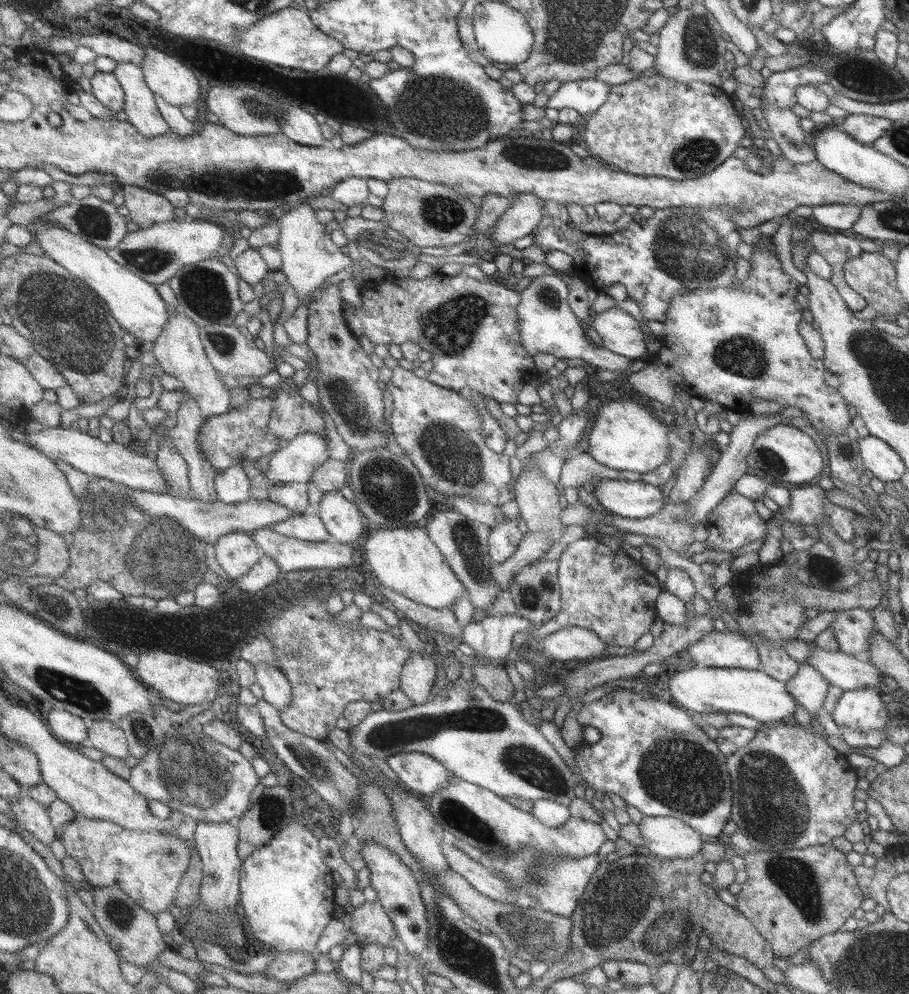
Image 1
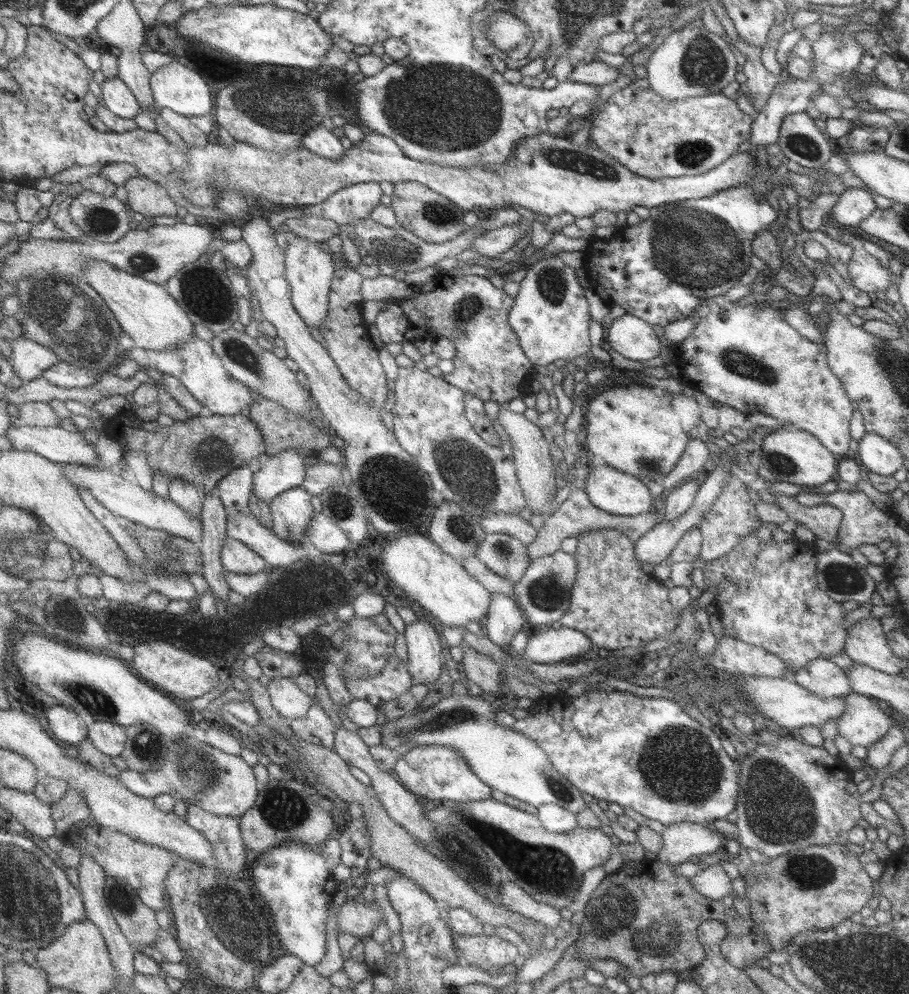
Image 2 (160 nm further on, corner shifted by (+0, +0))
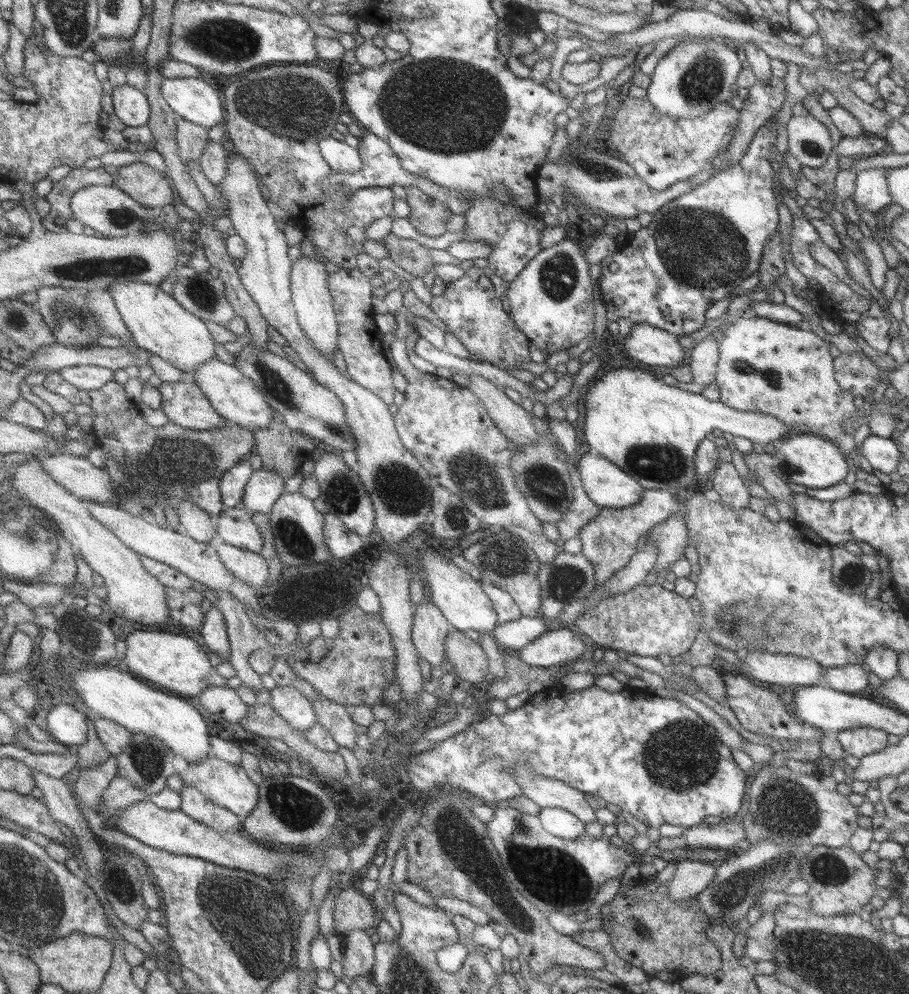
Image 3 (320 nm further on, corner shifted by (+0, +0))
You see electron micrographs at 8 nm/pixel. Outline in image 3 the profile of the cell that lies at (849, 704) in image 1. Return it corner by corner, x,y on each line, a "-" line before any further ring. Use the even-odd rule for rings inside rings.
861,727
842,730
836,734
836,739
846,755
860,759
885,747
887,735
882,730

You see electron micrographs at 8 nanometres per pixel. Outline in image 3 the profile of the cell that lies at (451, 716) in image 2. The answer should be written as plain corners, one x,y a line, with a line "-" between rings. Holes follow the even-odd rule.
524,762
514,766
518,783
522,786
522,795
532,800
540,809
559,808
572,814
583,825
595,821
593,808
583,798
583,793
568,783
556,779
541,778
530,772

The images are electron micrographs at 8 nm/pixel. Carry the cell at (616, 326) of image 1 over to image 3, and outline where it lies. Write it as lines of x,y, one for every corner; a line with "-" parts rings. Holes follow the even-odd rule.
632,324
627,336
623,336
623,349
629,358
665,369
679,367
687,361
676,335
669,334
648,324

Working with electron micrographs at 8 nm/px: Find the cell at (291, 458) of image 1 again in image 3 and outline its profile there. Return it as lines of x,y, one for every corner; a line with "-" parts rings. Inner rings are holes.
261,468
251,475
251,480
245,488
243,507
252,512
270,514
284,493
285,479
274,470

